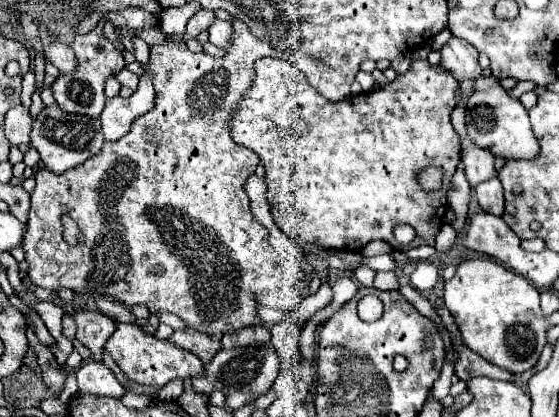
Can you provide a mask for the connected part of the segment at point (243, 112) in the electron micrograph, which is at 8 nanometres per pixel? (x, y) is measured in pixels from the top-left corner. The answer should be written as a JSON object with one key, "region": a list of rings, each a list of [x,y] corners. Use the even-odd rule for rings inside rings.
{"region":[[[417,53],[411,55],[411,67],[405,75],[399,75],[397,81],[393,81],[391,85],[387,87],[381,87],[381,89],[373,89],[369,93],[359,93],[359,95],[351,95],[347,101],[339,101],[339,103],[331,103],[327,101],[319,91],[315,91],[305,75],[301,71],[297,71],[295,67],[291,67],[287,61],[283,59],[271,59],[271,57],[263,57],[255,63],[255,81],[253,81],[253,87],[247,91],[245,99],[241,101],[239,109],[233,113],[233,123],[231,123],[231,135],[233,135],[233,141],[237,141],[237,137],[241,139],[247,131],[257,131],[259,129],[259,159],[261,163],[265,165],[267,169],[267,199],[271,205],[279,205],[279,207],[291,207],[295,211],[295,225],[289,227],[289,233],[291,235],[297,235],[301,239],[305,239],[309,245],[319,245],[319,247],[325,247],[325,249],[337,249],[337,251],[361,251],[369,241],[375,241],[375,239],[381,239],[385,243],[389,243],[393,249],[397,251],[409,251],[411,247],[421,247],[421,245],[435,245],[435,237],[443,225],[443,217],[445,217],[445,211],[447,211],[447,191],[449,191],[449,183],[451,183],[451,177],[457,169],[457,163],[459,163],[459,153],[461,153],[461,147],[459,147],[459,137],[451,125],[451,111],[455,109],[457,105],[457,89],[459,89],[459,81],[455,81],[455,77],[445,71],[443,67],[433,67],[429,65],[427,59],[421,59]],[[429,165],[439,165],[443,167],[445,171],[445,179],[443,179],[443,187],[439,191],[423,191],[417,183],[417,175],[429,167]],[[399,223],[407,223],[411,225],[415,231],[417,231],[417,239],[409,245],[401,245],[395,241],[395,235],[393,235],[393,229],[395,225]]]}

